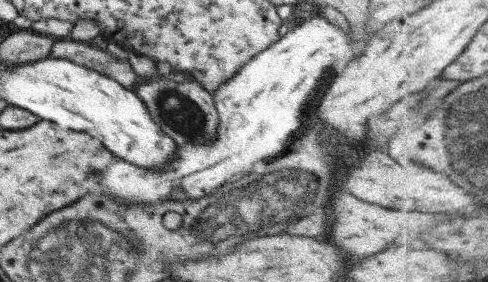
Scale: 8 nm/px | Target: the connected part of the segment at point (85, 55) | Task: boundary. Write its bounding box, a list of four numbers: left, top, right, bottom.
[49,41,140,91]

